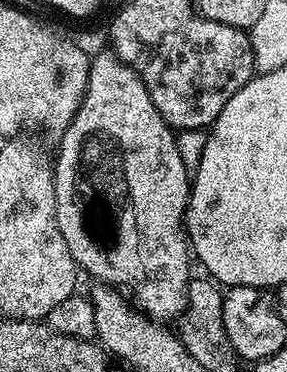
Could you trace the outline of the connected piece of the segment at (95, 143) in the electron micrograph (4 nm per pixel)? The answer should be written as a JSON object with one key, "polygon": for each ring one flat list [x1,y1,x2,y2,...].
{"polygon":[[106,51,106,53,101,53,98,57,94,56,90,60,89,78,87,79,85,94,82,95,81,106,75,111,75,115,71,119,69,126,65,128,64,133,60,134,59,141,61,141,61,146,57,149,57,161,55,157,51,165,55,211,57,212,59,231,63,231,63,239,67,239,67,251,71,251,73,261,77,264,78,270,85,272,86,269,94,277,94,282,124,291,137,312,144,313,151,320,158,323,176,322,185,309,185,292,191,280,191,274,189,274,191,246,187,240,183,224,185,206,189,203,191,173,190,170,185,168,179,155,174,130,170,129,169,124,159,115,159,111,155,111,155,103,151,103,151,95,141,81,141,77,134,72,130,65,123,64,117,58,116,53]]}

